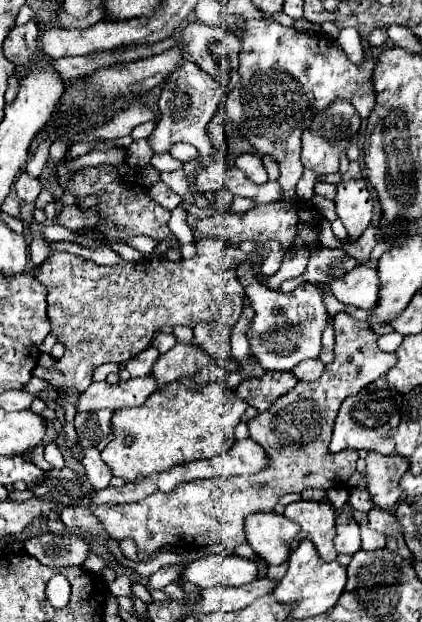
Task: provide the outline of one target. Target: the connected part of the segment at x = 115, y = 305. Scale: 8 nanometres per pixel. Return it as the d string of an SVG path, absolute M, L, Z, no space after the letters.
M200 238L196 240L196 248L198 248L198 254L190 260L178 260L178 262L170 262L168 258L154 258L154 260L140 260L140 262L128 262L126 266L100 266L92 260L84 260L82 256L74 256L74 254L68 254L68 252L54 252L48 260L44 260L40 266L38 266L38 274L36 274L36 280L40 284L46 286L48 290L48 316L50 316L50 322L52 322L52 334L64 342L66 346L66 354L58 360L58 364L52 368L52 370L42 370L40 366L36 368L36 376L40 378L46 378L48 382L52 382L54 386L58 388L76 388L80 392L84 392L90 384L92 384L92 372L96 366L100 364L106 364L106 362L116 362L116 364L124 364L128 360L132 360L136 354L140 354L142 350L146 350L154 338L154 332L160 330L164 324L168 326L178 326L178 324L184 324L184 326L196 326L200 320L204 322L212 322L216 320L218 324L236 324L240 314L242 314L242 300L244 300L244 288L242 284L238 282L238 276L236 276L236 268L240 262L246 262L248 260L248 254L244 254L240 248L236 246L226 246L222 240L216 240L216 238Z

